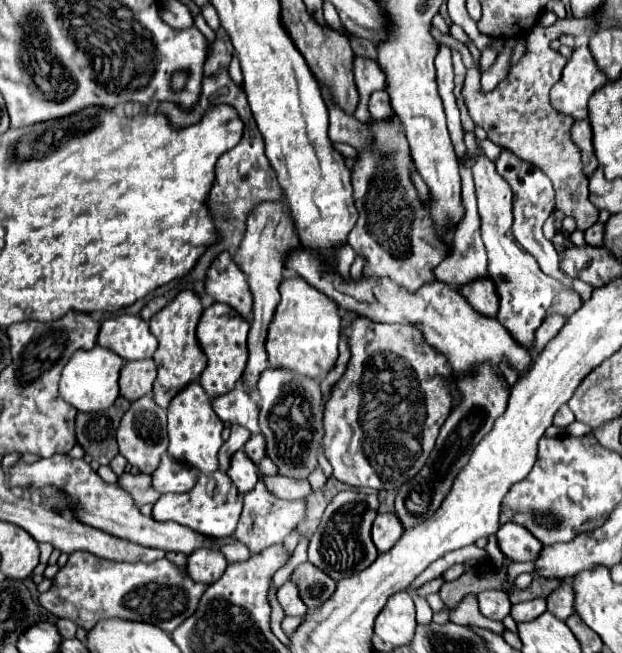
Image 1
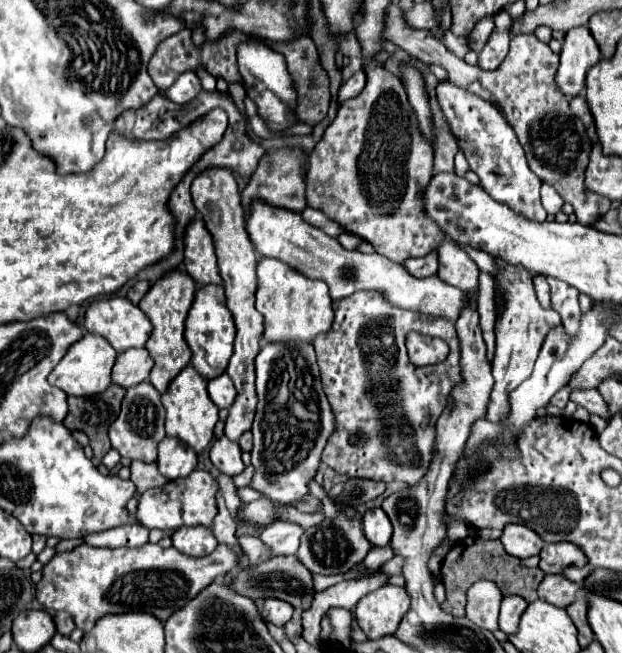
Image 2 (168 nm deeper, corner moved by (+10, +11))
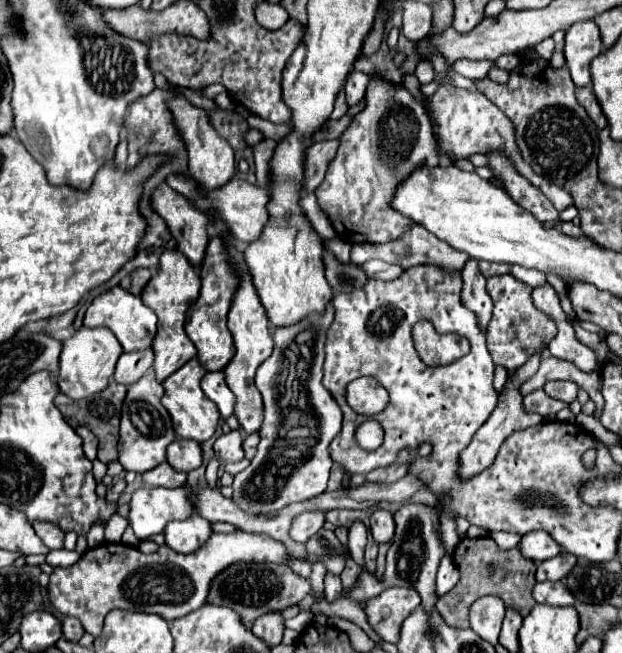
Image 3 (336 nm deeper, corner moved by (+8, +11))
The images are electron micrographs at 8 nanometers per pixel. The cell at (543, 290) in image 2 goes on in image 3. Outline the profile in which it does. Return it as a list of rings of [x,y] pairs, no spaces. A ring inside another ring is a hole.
[[[515,264],[515,266],[511,268],[511,274],[513,274],[515,278],[523,280],[525,284],[531,284],[533,288],[535,288],[535,286],[541,286],[541,284],[545,282],[545,274],[539,272],[537,268],[523,268],[523,266]]]

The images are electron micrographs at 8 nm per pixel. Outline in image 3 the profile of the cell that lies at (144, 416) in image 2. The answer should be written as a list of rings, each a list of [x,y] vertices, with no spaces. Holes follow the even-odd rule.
[[[147,372],[139,382],[129,386],[123,416],[121,416],[121,438],[119,438],[119,462],[127,472],[143,474],[167,460],[167,446],[175,440],[175,430],[169,412],[161,404],[163,386],[157,382],[155,372]]]

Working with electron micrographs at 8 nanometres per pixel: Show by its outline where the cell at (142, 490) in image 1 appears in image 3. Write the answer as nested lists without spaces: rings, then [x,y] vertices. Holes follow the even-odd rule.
[[[169,462],[159,464],[157,468],[145,472],[143,482],[147,486],[163,486],[163,488],[183,488],[187,484],[187,474],[177,472]]]

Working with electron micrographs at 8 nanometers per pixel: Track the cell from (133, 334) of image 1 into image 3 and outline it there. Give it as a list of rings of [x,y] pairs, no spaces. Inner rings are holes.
[[[115,286],[103,294],[99,294],[91,306],[85,312],[83,326],[87,328],[97,328],[97,326],[107,326],[119,340],[125,352],[135,352],[135,350],[145,350],[151,346],[153,336],[157,332],[157,316],[147,308],[139,296],[133,296],[131,292],[123,290],[121,286]]]

